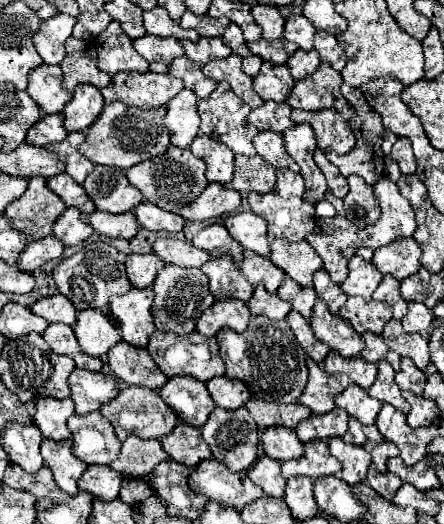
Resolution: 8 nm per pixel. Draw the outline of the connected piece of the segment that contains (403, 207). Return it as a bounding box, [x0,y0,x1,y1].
[306,178,416,284]

